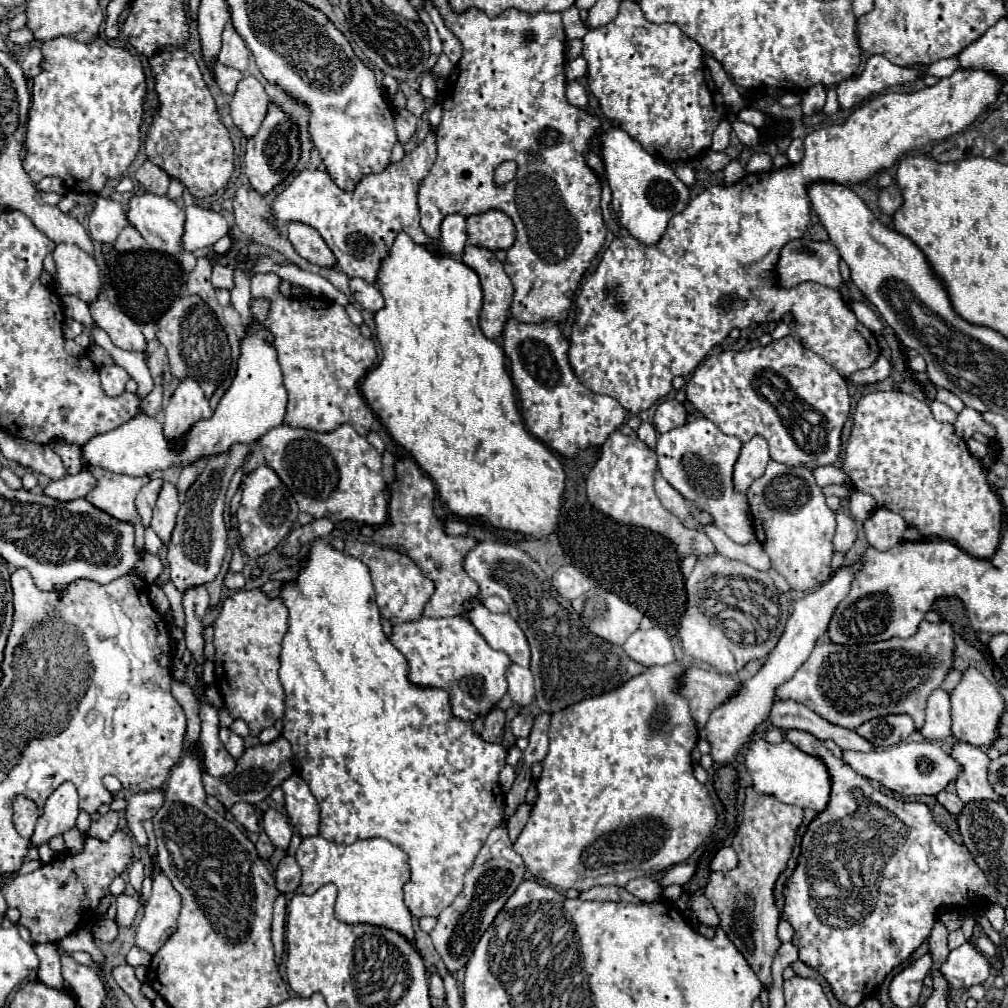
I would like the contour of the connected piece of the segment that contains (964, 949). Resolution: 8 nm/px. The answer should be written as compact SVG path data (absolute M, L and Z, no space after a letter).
M964 943L948 953L948 959L940 965L940 973L954 989L966 989L984 983L990 975L990 965L972 943Z

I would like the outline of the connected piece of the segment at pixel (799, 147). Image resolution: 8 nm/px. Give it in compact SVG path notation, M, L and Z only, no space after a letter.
M794 139L790 143L790 147L786 151L786 157L790 159L792 165L798 165L802 161L802 157L804 157L804 143L802 143L802 139Z

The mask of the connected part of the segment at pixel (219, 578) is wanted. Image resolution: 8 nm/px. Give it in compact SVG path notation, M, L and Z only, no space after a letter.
M232 547L228 549L226 559L224 559L224 565L222 565L220 573L216 575L216 579L206 585L206 589L208 589L208 593L210 593L210 603L212 603L212 605L218 605L218 603L220 603L220 589L222 589L222 581L224 581L224 575L226 575L226 571L228 571L230 559L232 559Z

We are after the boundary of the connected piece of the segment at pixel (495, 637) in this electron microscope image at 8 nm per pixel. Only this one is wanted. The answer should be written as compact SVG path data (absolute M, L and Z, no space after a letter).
M480 601L468 603L466 617L492 649L504 651L516 665L530 665L530 647L524 631L510 615L494 615Z

